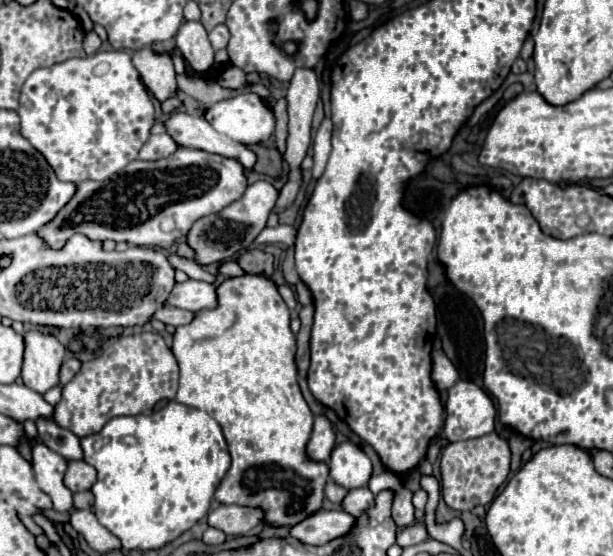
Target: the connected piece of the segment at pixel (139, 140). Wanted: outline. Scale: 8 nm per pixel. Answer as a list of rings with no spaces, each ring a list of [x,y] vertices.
[[[100,51],[90,57],[36,69],[22,87],[18,115],[22,119],[22,135],[44,155],[56,177],[70,183],[82,183],[86,179],[104,181],[124,169],[130,161],[138,159],[138,151],[148,141],[150,127],[154,125],[152,97],[126,51]]]

